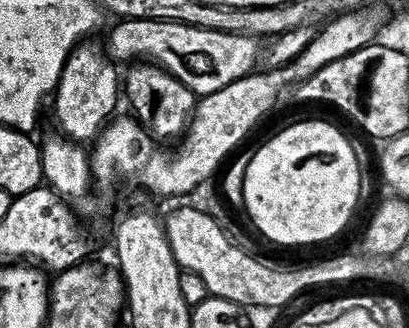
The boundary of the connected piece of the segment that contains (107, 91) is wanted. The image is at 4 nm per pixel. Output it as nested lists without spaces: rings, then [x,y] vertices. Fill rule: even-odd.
[[[83,42],[74,48],[66,58],[66,66],[58,78],[58,85],[53,92],[54,119],[63,131],[63,136],[71,140],[93,140],[99,134],[100,128],[115,114],[114,102],[120,99],[120,79],[114,76],[114,71],[102,60],[102,55],[92,44]]]

